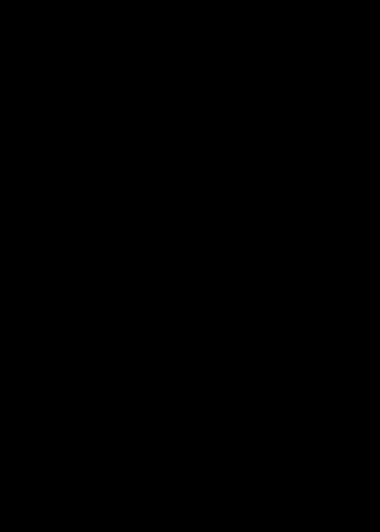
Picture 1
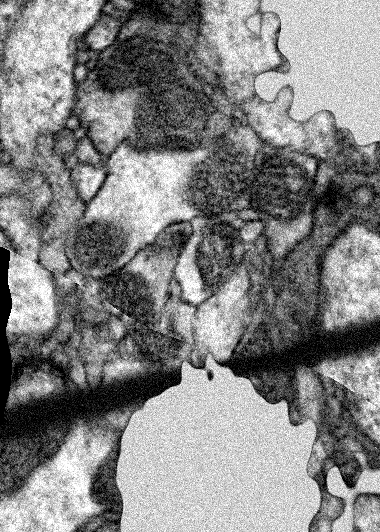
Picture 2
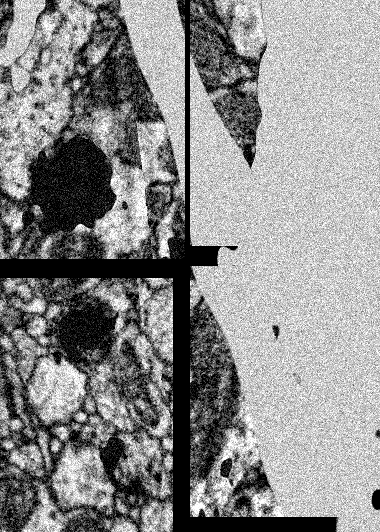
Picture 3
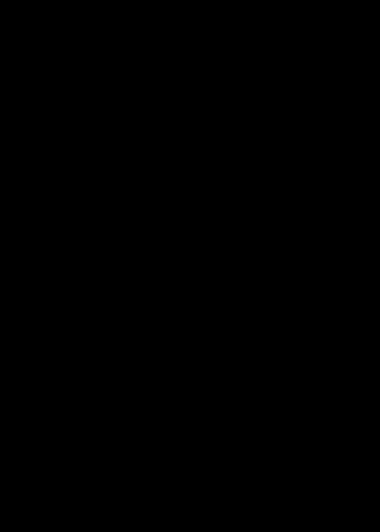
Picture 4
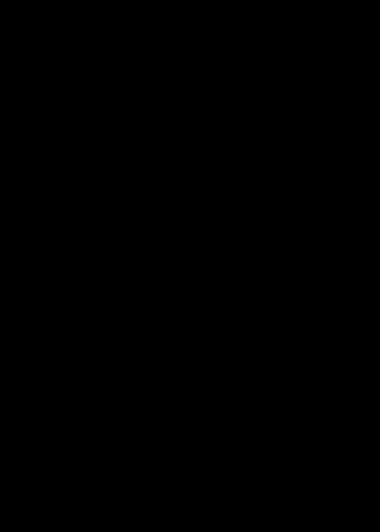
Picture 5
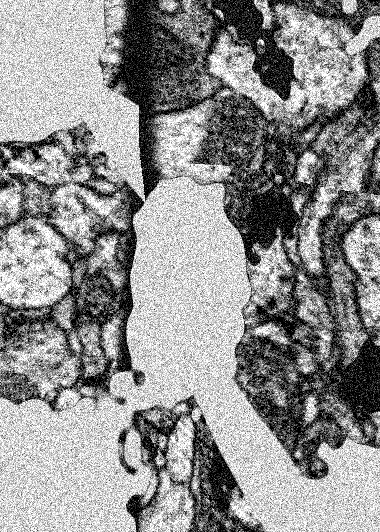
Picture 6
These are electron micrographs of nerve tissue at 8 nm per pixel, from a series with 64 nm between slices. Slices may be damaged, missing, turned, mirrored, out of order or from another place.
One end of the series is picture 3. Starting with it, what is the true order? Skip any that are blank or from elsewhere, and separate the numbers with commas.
3, 2, 6

